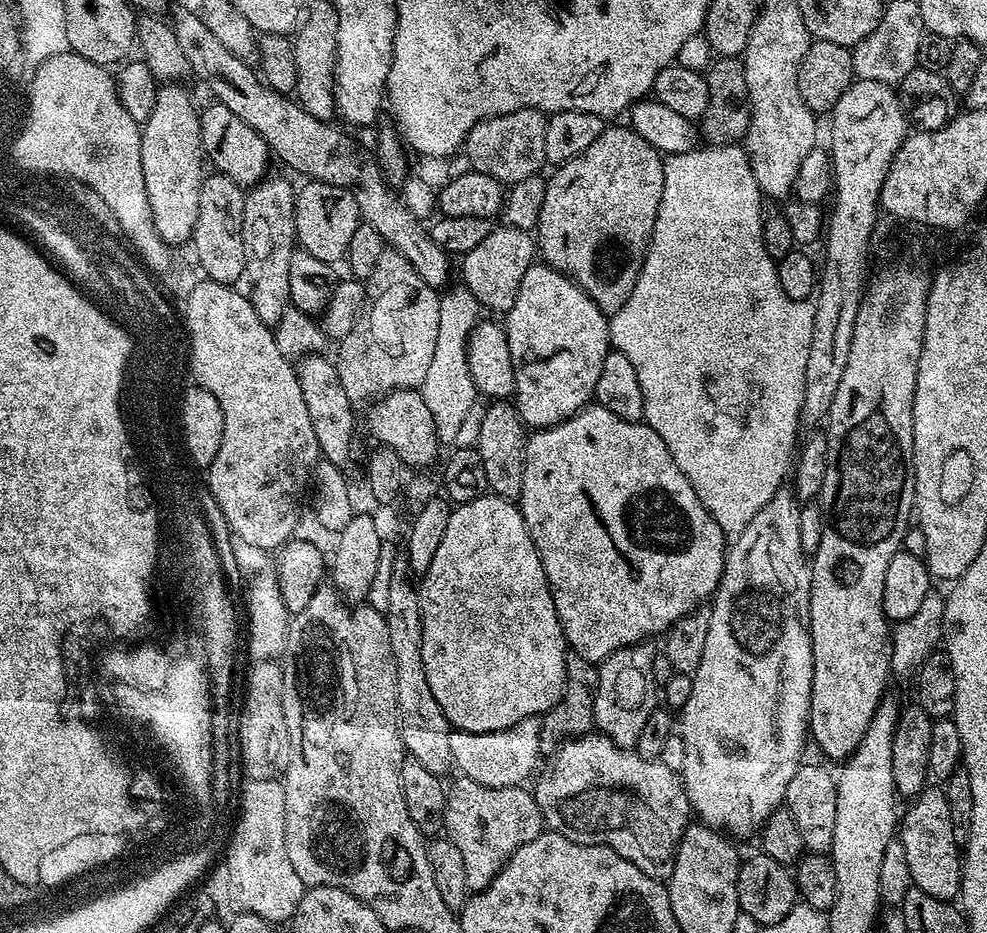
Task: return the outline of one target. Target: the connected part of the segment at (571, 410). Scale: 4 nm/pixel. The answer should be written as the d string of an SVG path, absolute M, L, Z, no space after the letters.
M533 262L526 274L522 274L518 298L507 312L506 320L508 345L516 367L514 403L525 425L532 430L553 428L580 409L589 407L596 394L598 374L602 374L602 362L610 350L606 313L570 277L546 263Z

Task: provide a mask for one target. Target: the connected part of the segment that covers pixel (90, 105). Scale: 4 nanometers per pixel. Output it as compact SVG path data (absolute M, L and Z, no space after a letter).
M69 50L57 56L50 57L48 60L38 65L36 71L31 76L28 90L30 92L30 98L27 100L30 104L30 123L28 123L28 132L23 132L20 140L21 149L19 149L19 152L22 163L29 164L29 166L37 166L40 170L72 172L79 180L89 180L93 186L98 186L106 194L108 204L112 204L116 208L116 216L124 220L125 225L130 227L134 242L140 244L140 249L148 251L150 258L156 259L157 262L159 262L159 260L164 260L164 248L162 247L164 241L161 240L159 234L157 234L156 227L152 221L150 202L146 198L146 182L142 178L142 146L140 145L141 125L136 124L134 118L130 118L130 114L126 114L126 109L122 106L122 102L118 98L118 90L116 89L113 73L109 71L105 65L90 62L86 58L79 56L77 52Z

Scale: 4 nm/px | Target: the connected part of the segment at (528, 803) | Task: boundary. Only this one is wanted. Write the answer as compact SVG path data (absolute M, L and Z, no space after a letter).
M460 776L447 789L448 801L444 815L447 839L458 846L462 863L466 865L466 886L475 894L490 886L504 864L526 842L538 838L545 831L544 816L535 795L527 787L495 788L482 786L470 778Z

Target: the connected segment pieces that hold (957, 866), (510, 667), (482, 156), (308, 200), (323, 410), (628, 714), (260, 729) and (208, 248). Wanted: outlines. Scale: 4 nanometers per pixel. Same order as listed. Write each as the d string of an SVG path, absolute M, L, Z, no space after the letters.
M925 787L919 796L911 801L908 809L903 809L902 819L898 824L898 838L902 842L902 850L906 850L906 863L910 865L910 878L918 890L930 894L930 898L955 901L960 894L960 878L962 875L962 848L954 838L954 822L950 822L950 806L946 802L943 791L939 787Z
M485 494L465 504L453 507L450 522L446 525L446 534L442 534L442 542L428 569L422 573L418 584L420 605L422 606L422 666L426 666L426 682L430 682L430 690L438 706L442 706L442 714L446 714L448 723L453 729L462 732L497 732L506 730L518 722L531 716L540 716L549 712L562 698L564 679L566 678L566 651L564 631L554 606L552 591L546 578L546 570L540 561L538 550L528 533L524 515L513 501L495 494Z
M536 108L514 110L510 114L488 116L470 130L466 141L468 160L475 171L490 174L505 186L522 183L537 175L546 164L546 126L548 116Z
M309 179L306 184L308 185L304 189L301 187L296 194L296 239L303 251L314 254L314 258L322 262L335 265L336 260L343 261L347 257L350 238L362 222L355 193L349 188L330 185L320 180Z
M324 354L306 355L299 361L298 375L302 386L302 398L306 398L306 410L310 410L310 422L314 426L314 434L320 443L320 451L327 463L341 470L348 470L352 464L352 431L356 428L356 416L352 413L354 403L347 397L342 382L339 381L335 363L327 360Z
M641 642L628 648L619 648L598 664L592 723L620 748L635 749L646 720L658 707L658 685L654 678L654 658L657 653L650 645Z
M258 660L258 661L255 661L255 663L253 663L251 666L253 668L250 669L248 672L248 681L243 681L243 684L242 684L242 687L246 690L246 698L245 698L243 710L245 710L247 715L244 716L244 731L243 731L244 744L242 747L243 753L242 753L242 758L240 759L240 767L242 769L243 775L247 777L247 779L250 779L250 780L280 780L281 777L283 777L284 775L284 771L287 770L287 768L290 766L290 758L292 757L292 743L290 742L290 730L286 726L286 714L284 713L284 670L283 670L283 667L281 667L281 665L277 663L276 660Z
M221 174L205 175L198 202L198 222L192 231L190 248L196 251L195 259L200 265L201 273L207 279L219 284L235 285L236 279L244 276L246 266L246 246L242 246L242 210L244 209L245 189L237 185L230 177Z

